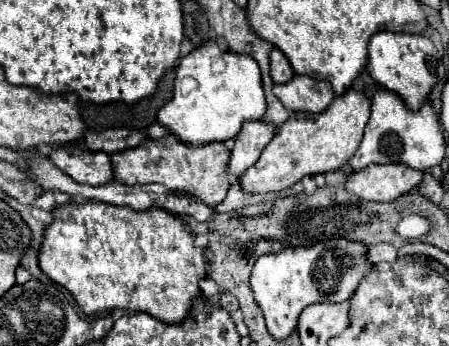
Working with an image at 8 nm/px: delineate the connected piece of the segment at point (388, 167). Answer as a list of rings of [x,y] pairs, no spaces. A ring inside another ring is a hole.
[[[372,164],[348,174],[346,188],[362,200],[392,202],[422,184],[424,172],[400,164]]]

